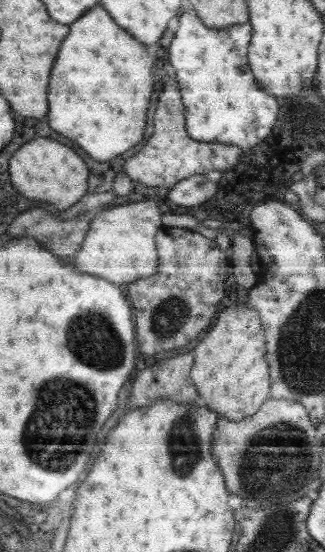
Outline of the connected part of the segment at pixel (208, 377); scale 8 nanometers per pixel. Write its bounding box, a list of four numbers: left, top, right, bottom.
[190,305,270,421]

